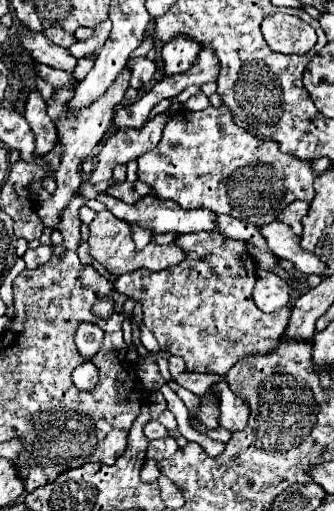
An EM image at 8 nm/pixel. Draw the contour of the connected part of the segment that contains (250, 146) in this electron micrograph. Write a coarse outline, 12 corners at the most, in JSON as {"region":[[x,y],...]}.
{"region":[[177,111],[139,181],[257,227],[309,203],[311,163],[233,123]]}

